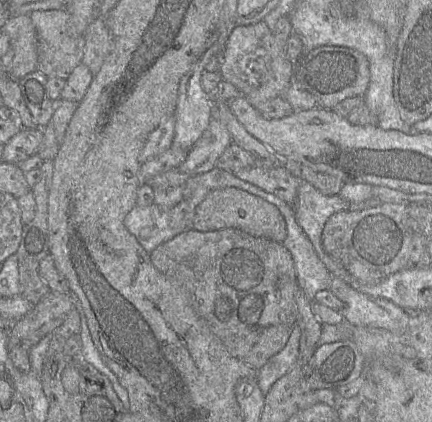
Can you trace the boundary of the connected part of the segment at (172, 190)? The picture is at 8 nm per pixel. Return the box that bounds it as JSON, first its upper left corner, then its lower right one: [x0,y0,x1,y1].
[146,169,190,211]

